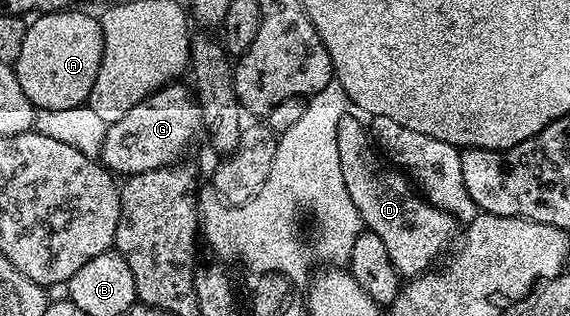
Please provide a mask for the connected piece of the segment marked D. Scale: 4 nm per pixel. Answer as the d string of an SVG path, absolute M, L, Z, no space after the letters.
M353 115L340 119L336 149L340 151L344 187L348 187L348 195L352 195L356 211L360 211L363 226L369 232L380 235L398 274L409 279L426 272L439 260L438 252L448 239L453 219L419 195L405 172L383 160L367 126L362 126Z

